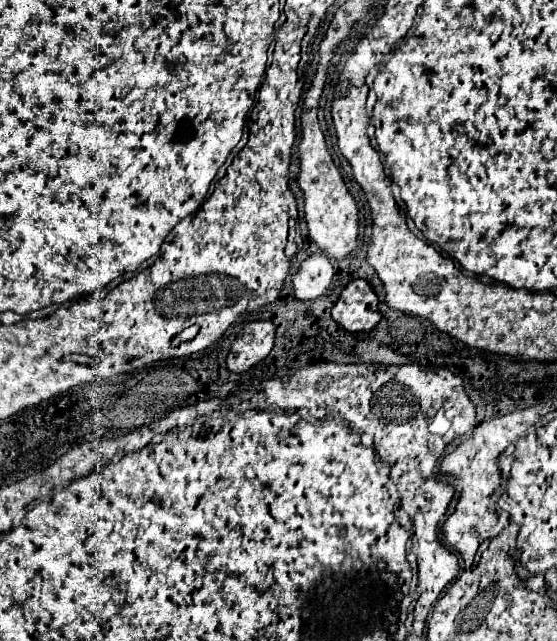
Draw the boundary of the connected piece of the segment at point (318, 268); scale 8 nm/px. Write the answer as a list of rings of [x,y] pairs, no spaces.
[[[315,253],[303,261],[297,275],[293,275],[293,289],[297,299],[321,297],[333,279],[333,265],[323,253]]]

